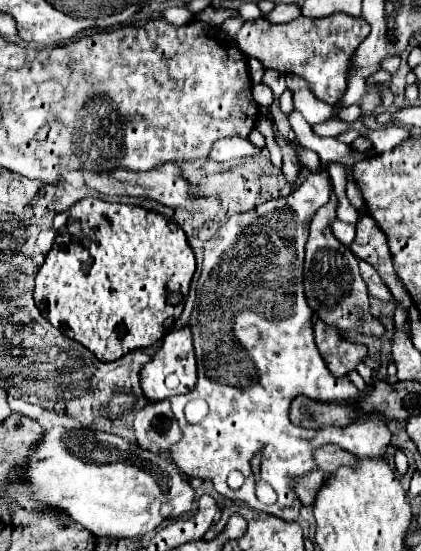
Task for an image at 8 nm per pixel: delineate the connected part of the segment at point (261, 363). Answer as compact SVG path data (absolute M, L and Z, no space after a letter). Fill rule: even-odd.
M320 163L320 171L312 171L298 187L292 189L290 195L280 199L268 199L262 205L254 207L248 213L240 213L230 217L220 231L206 241L204 245L204 261L202 273L196 285L196 305L190 317L190 329L194 333L194 349L198 359L198 383L194 391L188 395L172 397L172 413L180 425L184 439L168 451L172 463L186 477L200 477L212 481L214 489L232 501L242 501L256 511L264 511L276 515L280 519L292 521L298 517L300 499L290 489L294 477L316 469L312 461L312 453L324 443L336 443L342 449L358 455L358 457L378 457L384 455L390 443L390 431L380 417L368 417L348 427L326 427L320 431L294 427L288 419L290 401L296 395L306 395L316 401L346 401L352 403L360 397L360 391L348 381L348 377L336 379L328 369L324 359L320 357L314 335L312 335L312 311L304 297L304 243L308 239L308 223L312 215L324 207L330 199L330 175L328 163ZM192 399L204 399L208 403L208 415L198 425L188 425L184 419L184 407ZM260 453L260 477L270 483L276 491L278 501L274 505L264 505L258 501L254 493L254 471L252 459ZM230 471L240 471L246 477L246 483L240 489L230 489L226 485L226 475Z

